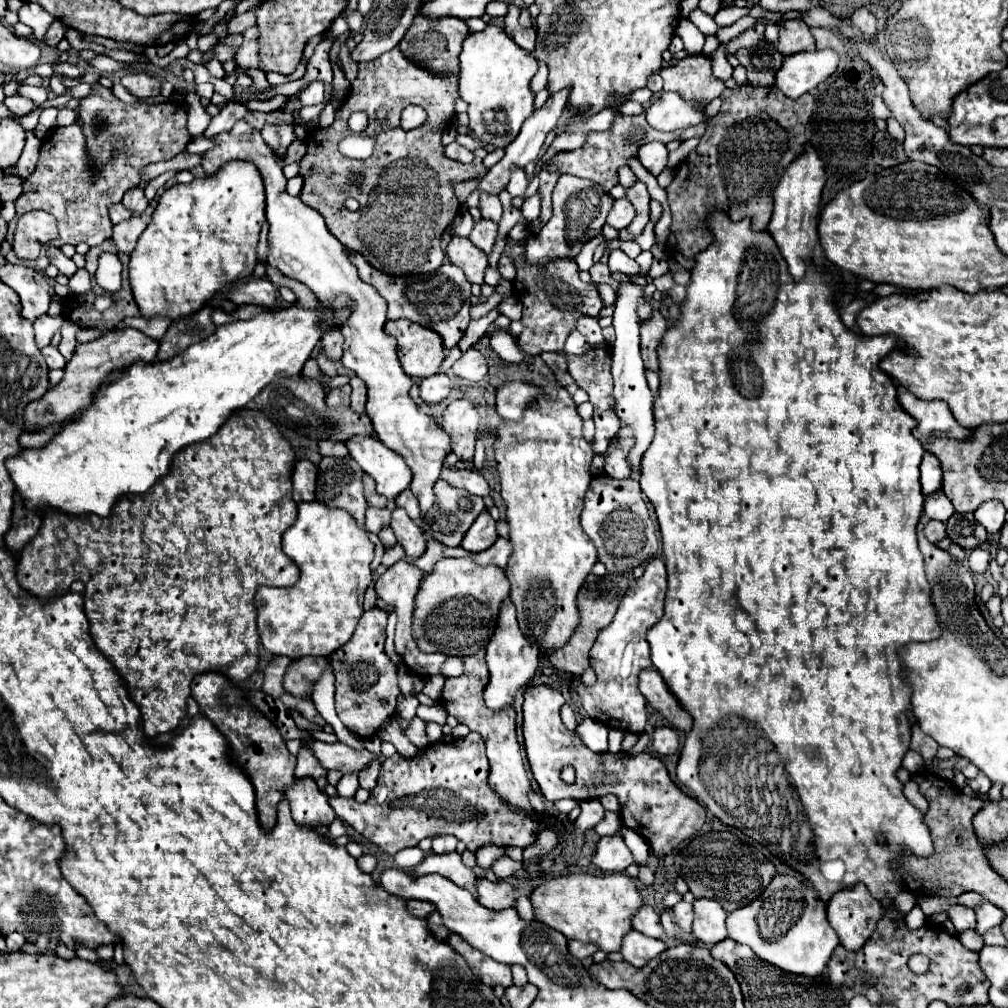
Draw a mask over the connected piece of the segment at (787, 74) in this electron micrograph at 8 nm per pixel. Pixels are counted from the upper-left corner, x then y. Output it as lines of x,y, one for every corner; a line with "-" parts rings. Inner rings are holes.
833,49
801,51
785,57
779,73
775,75
775,85
787,97
797,99
831,77
837,71
837,65
839,55

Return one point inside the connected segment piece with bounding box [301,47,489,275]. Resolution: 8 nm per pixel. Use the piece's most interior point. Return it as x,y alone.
407,200

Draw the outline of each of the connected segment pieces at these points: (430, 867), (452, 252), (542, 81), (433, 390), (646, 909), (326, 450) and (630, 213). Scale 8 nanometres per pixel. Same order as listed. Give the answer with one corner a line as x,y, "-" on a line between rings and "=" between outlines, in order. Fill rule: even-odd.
447,853
447,855
425,855
425,859
413,869
413,877
421,877
421,875
429,875
429,873
439,873
443,877
447,877
449,881
453,881
455,885
471,891
477,897
477,889
475,889
475,881
477,875
473,869
465,867
461,863
461,855
459,853
=
453,237
447,247
447,255
453,265
465,271
469,283
483,285
485,269
487,269
487,255
477,249
467,237
=
539,63
539,69
535,77
531,80
531,90
537,94
543,90
547,85
548,68
545,63
=
437,373
437,375
431,375
427,379
423,379
419,383
419,397
427,403
427,405
433,405
433,403
441,403
443,399
447,399
451,391
451,381
447,375
443,373
=
641,905
641,909
637,909
633,913
631,927
637,929
637,931
641,931
641,933
645,933
647,937
659,939
663,935
663,927
661,927
659,915
655,913
655,909
651,905
=
321,439
319,441
319,449
321,449
323,457
347,457
349,455
345,443
331,441
331,439
=
617,199
607,215
607,225
613,229
623,229
627,227
635,217
635,207
627,199

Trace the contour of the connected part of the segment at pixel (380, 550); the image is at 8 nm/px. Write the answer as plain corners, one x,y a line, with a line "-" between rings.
367,532
367,534
369,539
371,539
371,542
375,546
375,549
374,549
375,557
371,563
371,570
375,571
378,568
378,566
381,565
382,557
384,555
384,547
376,534
373,534
370,532

